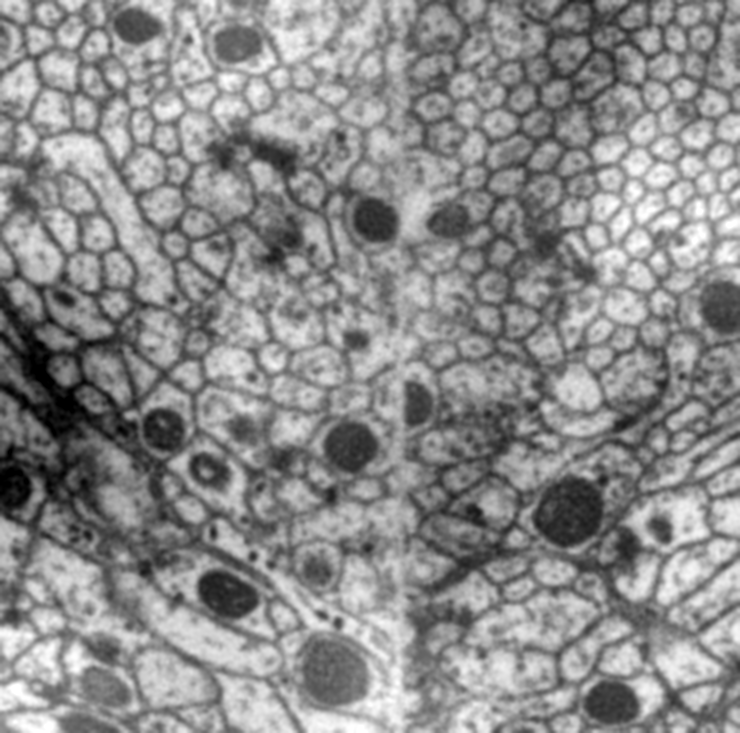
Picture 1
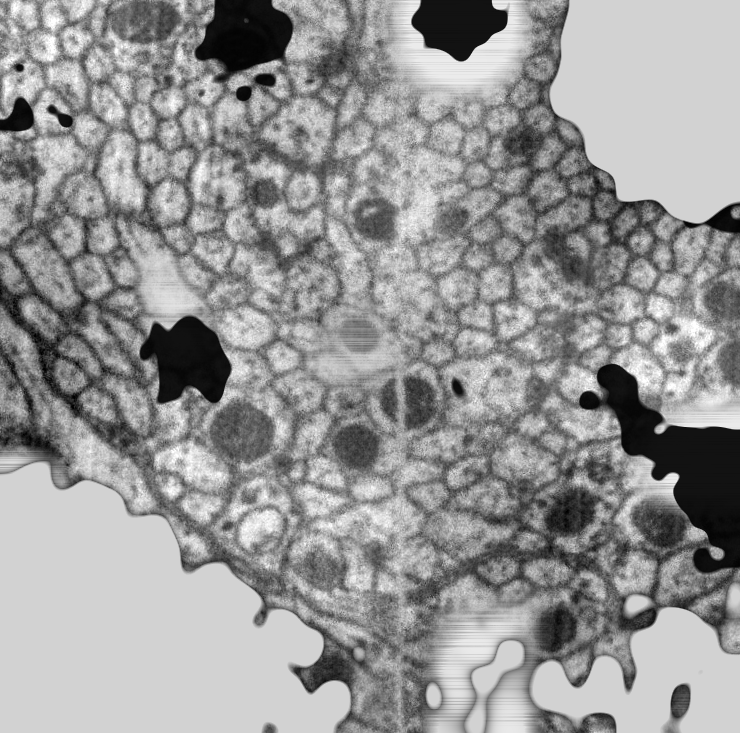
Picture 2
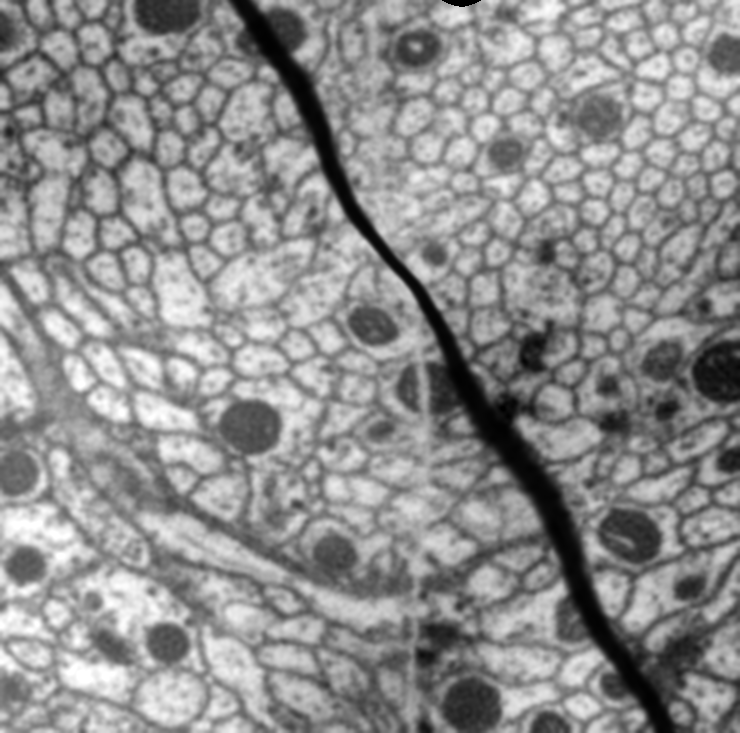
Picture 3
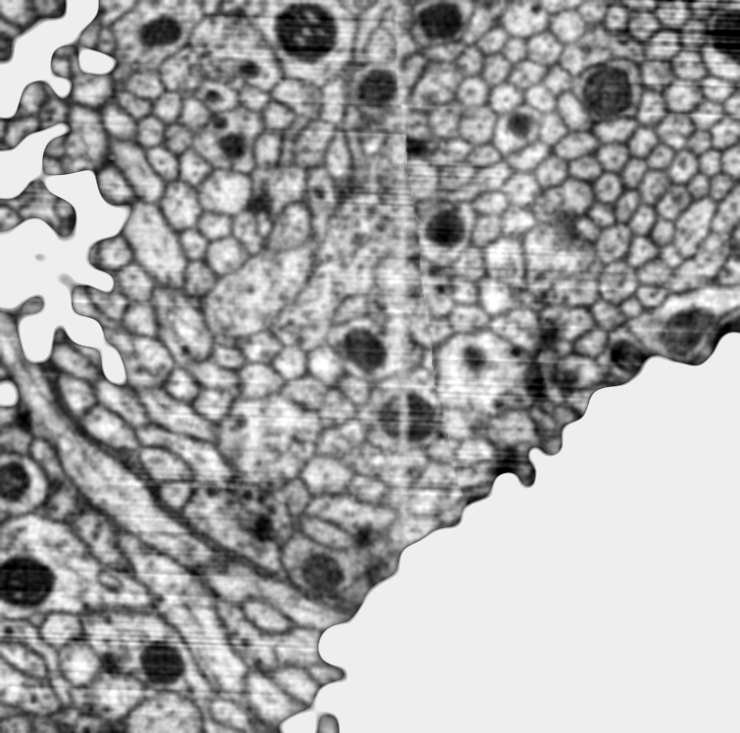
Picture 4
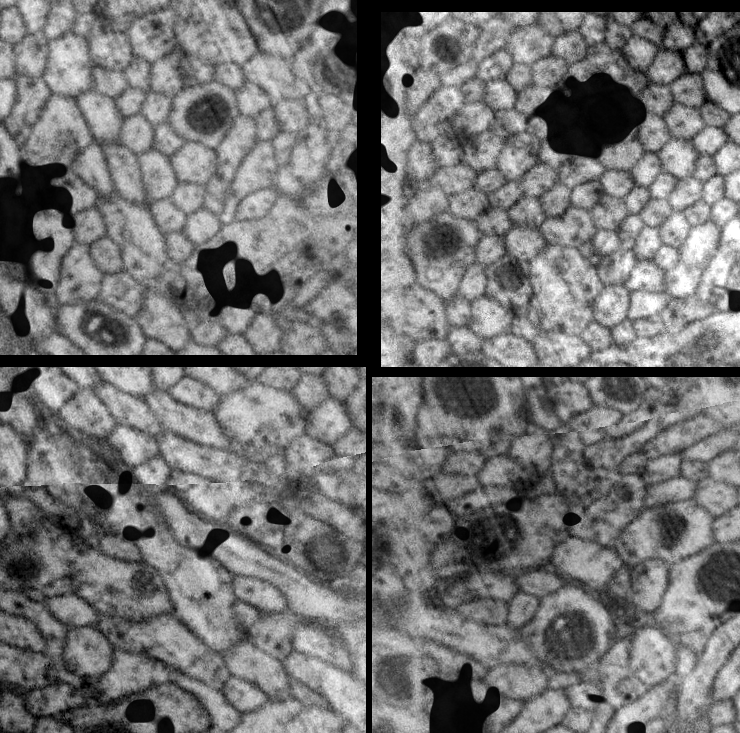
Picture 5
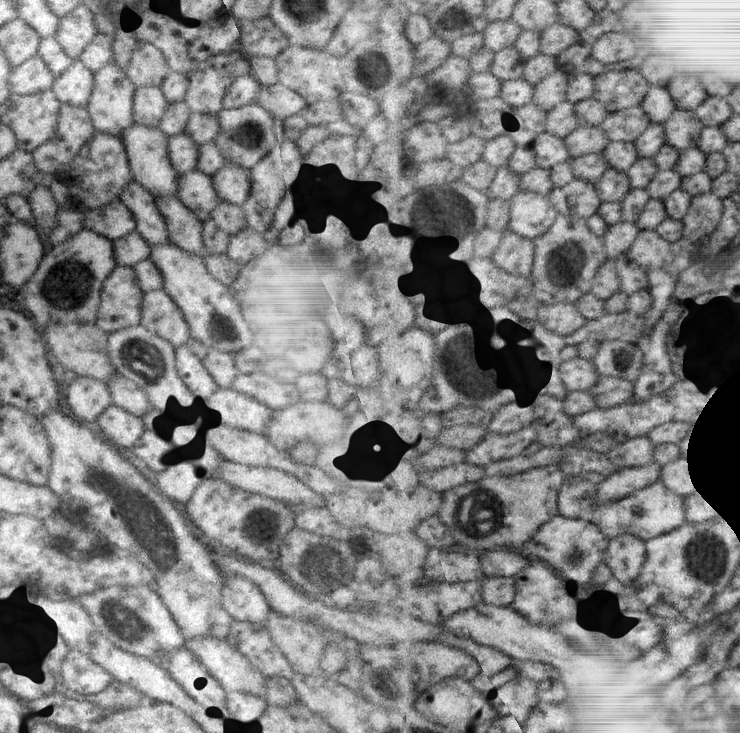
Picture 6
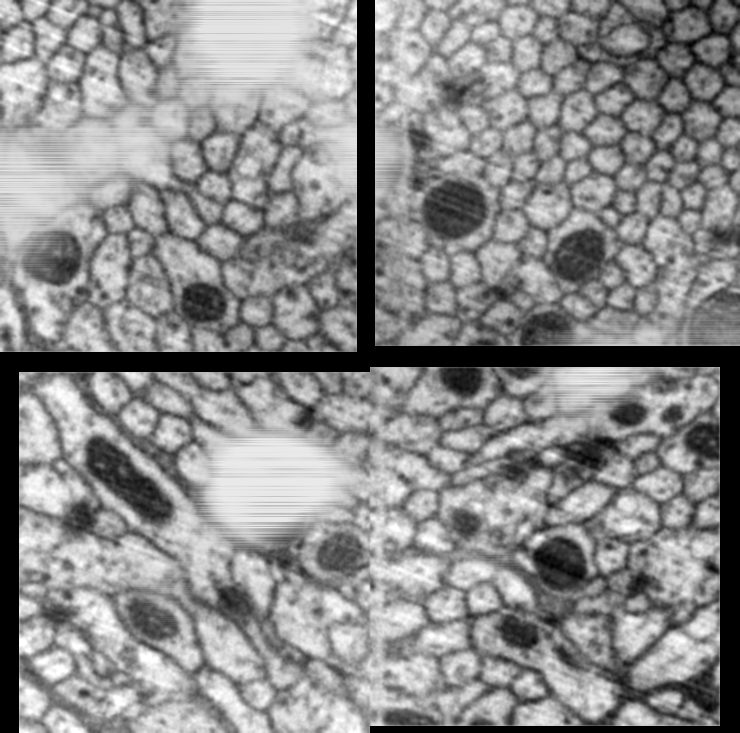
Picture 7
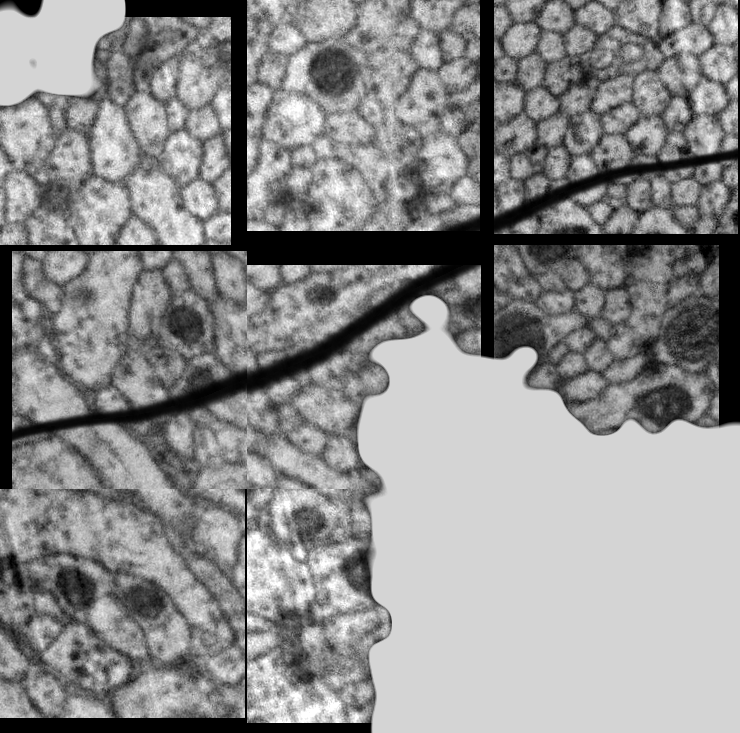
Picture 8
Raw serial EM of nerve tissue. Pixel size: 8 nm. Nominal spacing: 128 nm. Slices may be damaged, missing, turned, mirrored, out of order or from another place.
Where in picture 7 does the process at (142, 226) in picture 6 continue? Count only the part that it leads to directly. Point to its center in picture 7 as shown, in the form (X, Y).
(145, 206)

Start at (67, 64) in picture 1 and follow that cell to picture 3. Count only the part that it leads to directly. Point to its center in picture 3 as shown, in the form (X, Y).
(86, 83)

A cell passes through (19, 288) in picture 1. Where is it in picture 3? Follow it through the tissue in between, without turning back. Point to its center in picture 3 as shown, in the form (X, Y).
(58, 328)

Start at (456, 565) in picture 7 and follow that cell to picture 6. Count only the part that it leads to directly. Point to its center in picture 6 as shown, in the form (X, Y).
(505, 564)

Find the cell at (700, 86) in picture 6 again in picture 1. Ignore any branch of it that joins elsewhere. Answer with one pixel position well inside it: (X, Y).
(673, 119)

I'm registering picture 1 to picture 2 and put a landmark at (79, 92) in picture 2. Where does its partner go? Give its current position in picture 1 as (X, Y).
(79, 92)

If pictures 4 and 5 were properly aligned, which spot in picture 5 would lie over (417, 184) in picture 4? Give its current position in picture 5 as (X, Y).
(416, 212)

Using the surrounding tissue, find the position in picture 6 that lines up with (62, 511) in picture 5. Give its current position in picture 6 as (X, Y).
(57, 525)

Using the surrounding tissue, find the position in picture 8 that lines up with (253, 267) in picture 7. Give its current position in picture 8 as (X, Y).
(261, 324)

